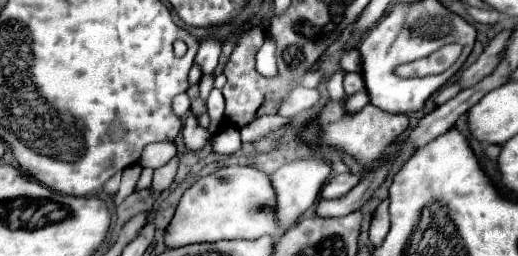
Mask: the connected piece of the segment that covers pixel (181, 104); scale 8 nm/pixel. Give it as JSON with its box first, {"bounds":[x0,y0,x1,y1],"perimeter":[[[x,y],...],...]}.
{"bounds":[172,93,190,117],"perimeter":[[[182,93],[182,95],[174,97],[174,101],[172,101],[172,109],[174,109],[176,117],[182,117],[182,115],[190,109],[190,99],[188,99],[188,95]]]}

